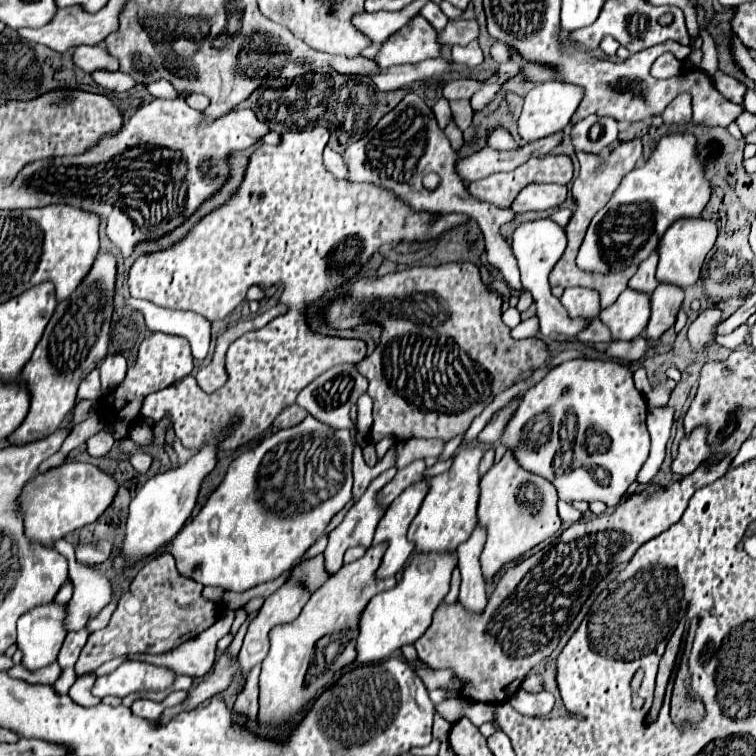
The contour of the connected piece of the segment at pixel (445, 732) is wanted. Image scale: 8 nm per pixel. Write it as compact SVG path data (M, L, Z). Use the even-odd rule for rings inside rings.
M435 711L432 730L433 738L438 739L440 742L446 741L448 739L450 729L451 725Z

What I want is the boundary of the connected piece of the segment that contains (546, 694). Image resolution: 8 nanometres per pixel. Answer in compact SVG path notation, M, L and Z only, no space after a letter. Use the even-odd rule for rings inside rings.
M518 689L508 703L522 715L530 717L546 717L554 707L554 695L550 691L538 691L530 693L526 689Z

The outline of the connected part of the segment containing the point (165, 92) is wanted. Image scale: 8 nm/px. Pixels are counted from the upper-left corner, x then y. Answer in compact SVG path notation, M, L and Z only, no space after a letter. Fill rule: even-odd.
M160 79L156 81L156 83L150 83L150 85L148 85L148 91L150 91L155 98L178 98L177 91L174 89L171 83L165 79Z

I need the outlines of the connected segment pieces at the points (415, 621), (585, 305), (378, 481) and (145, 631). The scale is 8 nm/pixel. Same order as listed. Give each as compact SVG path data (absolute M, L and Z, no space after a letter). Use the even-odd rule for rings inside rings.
M428 553L410 557L398 585L390 591L378 593L362 611L356 637L356 663L372 663L376 659L388 659L394 651L420 639L420 635L424 635L424 631L430 627L436 607L448 593L450 575L456 565L458 561L452 553L448 555Z
M570 287L560 297L572 319L576 317L596 317L600 313L600 293L584 287Z
M392 467L384 473L380 473L368 485L366 493L348 509L342 523L330 533L328 547L324 551L328 573L336 573L342 567L342 555L348 547L354 547L354 545L362 545L366 549L370 547L376 523L382 519L382 513L386 511L376 503L374 495L376 495L376 491L380 491L380 487L384 487L396 475L396 471L398 469Z
M160 553L148 559L148 563L142 565L142 569L132 579L130 589L122 595L108 627L90 635L76 663L76 673L82 675L84 671L94 671L102 663L122 653L164 653L172 647L178 647L184 639L194 639L196 635L200 635L200 631L208 629L220 613L220 607L204 599L200 591L200 583L196 583L192 577L184 577L178 573L176 559L170 553ZM164 625L174 627L172 635L168 639L152 639L150 629Z

